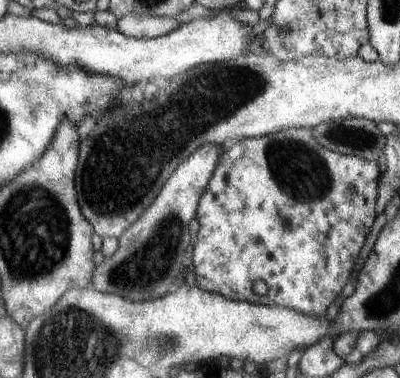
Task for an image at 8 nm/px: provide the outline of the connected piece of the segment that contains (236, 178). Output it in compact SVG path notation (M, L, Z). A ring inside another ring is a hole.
M300 127L300 128L291 128L291 129L282 129L281 131L275 132L274 134L263 136L263 137L254 137L251 139L235 139L234 141L228 141L223 147L223 151L220 153L218 157L218 162L214 167L214 170L211 172L211 177L209 183L206 185L206 188L203 190L202 196L199 198L198 206L197 206L197 213L195 216L199 220L199 230L196 236L196 242L194 242L194 250L192 254L192 263L196 270L196 278L198 281L198 287L202 290L210 291L214 294L221 294L225 296L227 299L231 301L244 301L249 302L253 305L266 305L266 306L281 306L281 307L290 307L294 310L300 311L301 313L307 315L316 315L317 317L324 317L328 310L328 306L340 296L342 288L344 288L345 284L349 282L351 278L351 272L354 268L355 260L360 254L360 249L370 232L370 228L372 228L372 224L374 224L374 219L378 214L375 212L375 208L377 207L377 194L378 194L378 187L379 187L379 178L383 171L383 162L379 161L369 161L356 155L345 155L340 154L334 151L329 151L325 149L323 146L320 146L318 142L313 139L313 136L310 134L308 128ZM258 280L262 280L262 282L266 282L268 284L268 294L259 296L254 293L254 284L258 282Z

